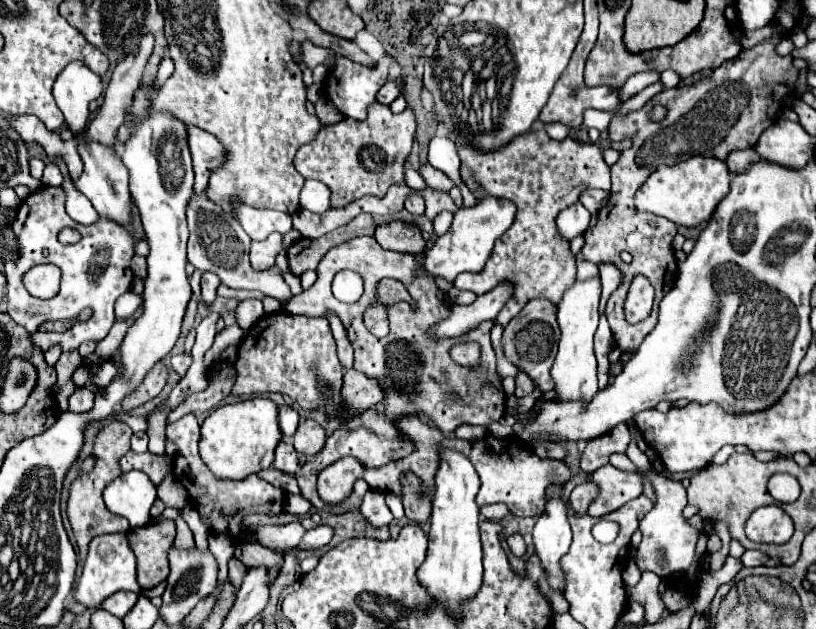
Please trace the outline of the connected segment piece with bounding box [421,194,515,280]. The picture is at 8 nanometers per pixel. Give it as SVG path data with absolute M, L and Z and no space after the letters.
M481 196L477 198L477 204L471 208L459 208L459 212L453 218L453 226L449 232L433 244L433 248L425 250L421 264L427 272L433 276L443 276L447 280L455 280L461 272L479 272L483 270L485 262L491 256L493 242L509 230L515 218L515 204L505 198L497 196Z

